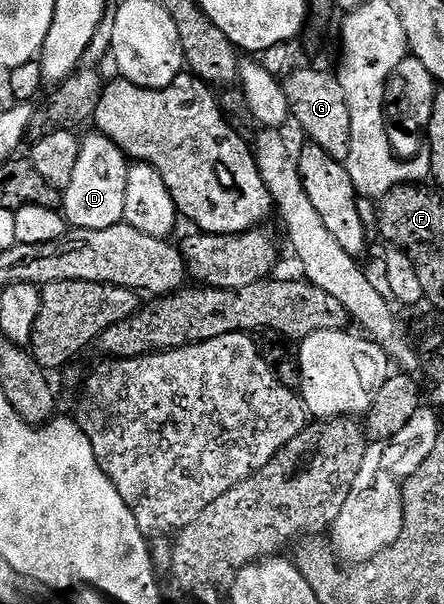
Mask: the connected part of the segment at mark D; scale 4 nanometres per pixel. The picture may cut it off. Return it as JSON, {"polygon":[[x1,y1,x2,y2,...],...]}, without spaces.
{"polygon":[[92,132,81,138,79,160,71,175,71,184,63,192,63,217,75,230,102,230,125,221,127,208,127,172,131,162,125,153,103,133]]}

